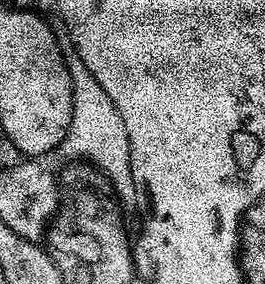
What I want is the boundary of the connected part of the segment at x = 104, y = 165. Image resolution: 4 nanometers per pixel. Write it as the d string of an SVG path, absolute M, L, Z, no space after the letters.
M62 35L58 38L58 46L62 52L64 63L68 67L68 75L72 79L72 123L68 127L65 139L62 140L61 152L66 152L70 159L81 159L89 163L103 178L114 184L113 192L123 206L130 205L136 198L132 167L130 166L130 144L128 131L124 131L124 119L120 119L120 111L112 107L112 99L108 99L104 87L96 83L92 71L84 67L84 59L80 59L80 51L70 42L70 38Z

